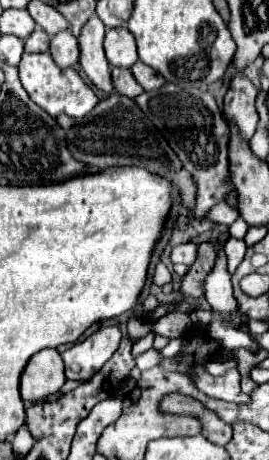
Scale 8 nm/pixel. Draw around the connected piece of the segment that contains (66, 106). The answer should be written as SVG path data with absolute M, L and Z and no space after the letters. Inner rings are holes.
M24 53L22 61L18 65L20 83L28 91L30 99L40 105L48 115L58 117L60 113L66 113L74 119L82 119L92 107L98 103L98 97L90 85L82 81L76 69L62 71L50 57L50 53Z

